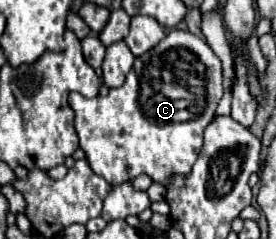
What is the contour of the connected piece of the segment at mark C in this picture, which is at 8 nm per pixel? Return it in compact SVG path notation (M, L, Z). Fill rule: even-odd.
M170 31L154 49L136 57L126 83L122 87L110 89L106 97L98 95L92 99L80 93L70 93L70 107L76 111L76 133L80 137L80 147L90 161L96 175L104 177L110 185L134 179L140 173L152 177L152 181L166 185L172 173L190 173L198 151L202 147L202 133L206 125L214 119L216 105L222 97L222 67L220 59L200 37L190 31Z

